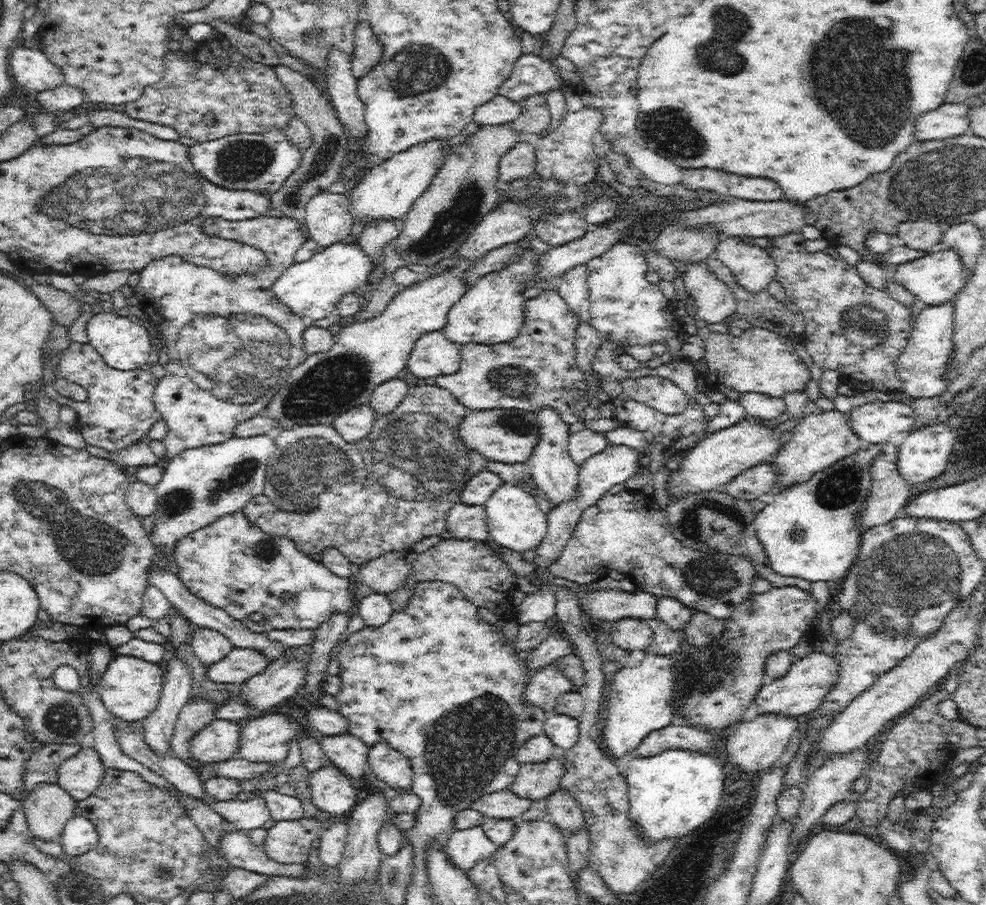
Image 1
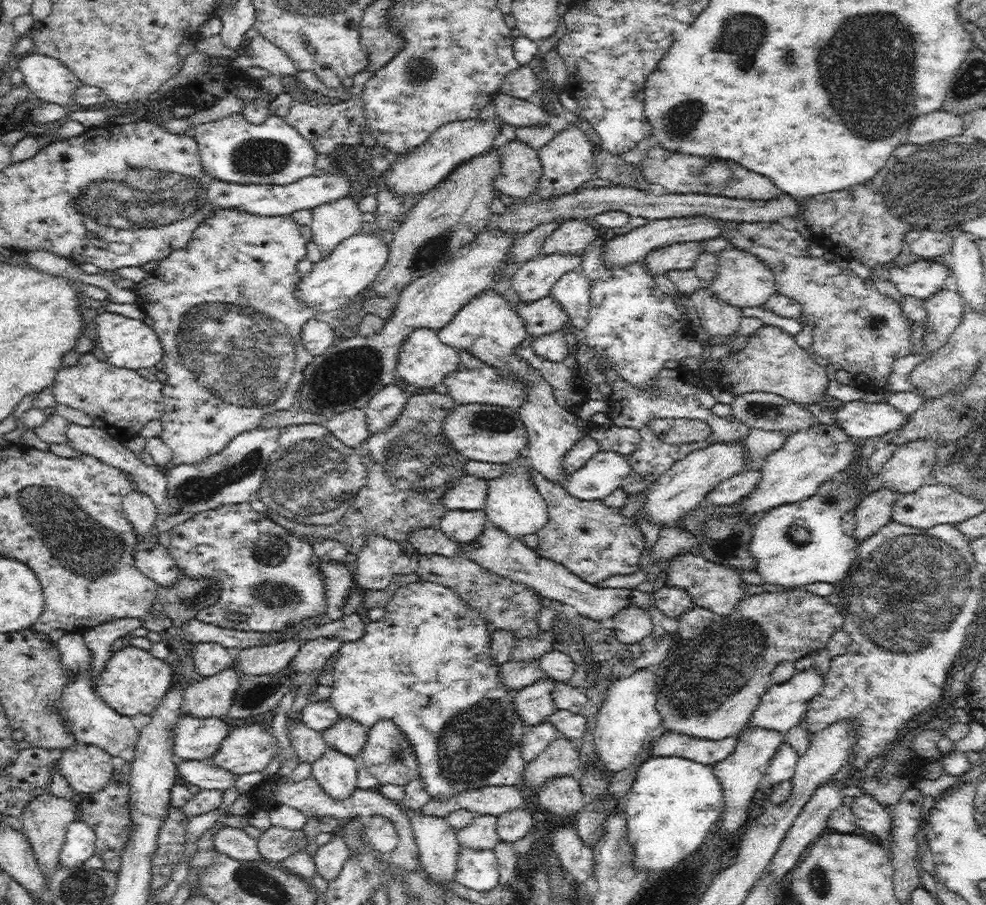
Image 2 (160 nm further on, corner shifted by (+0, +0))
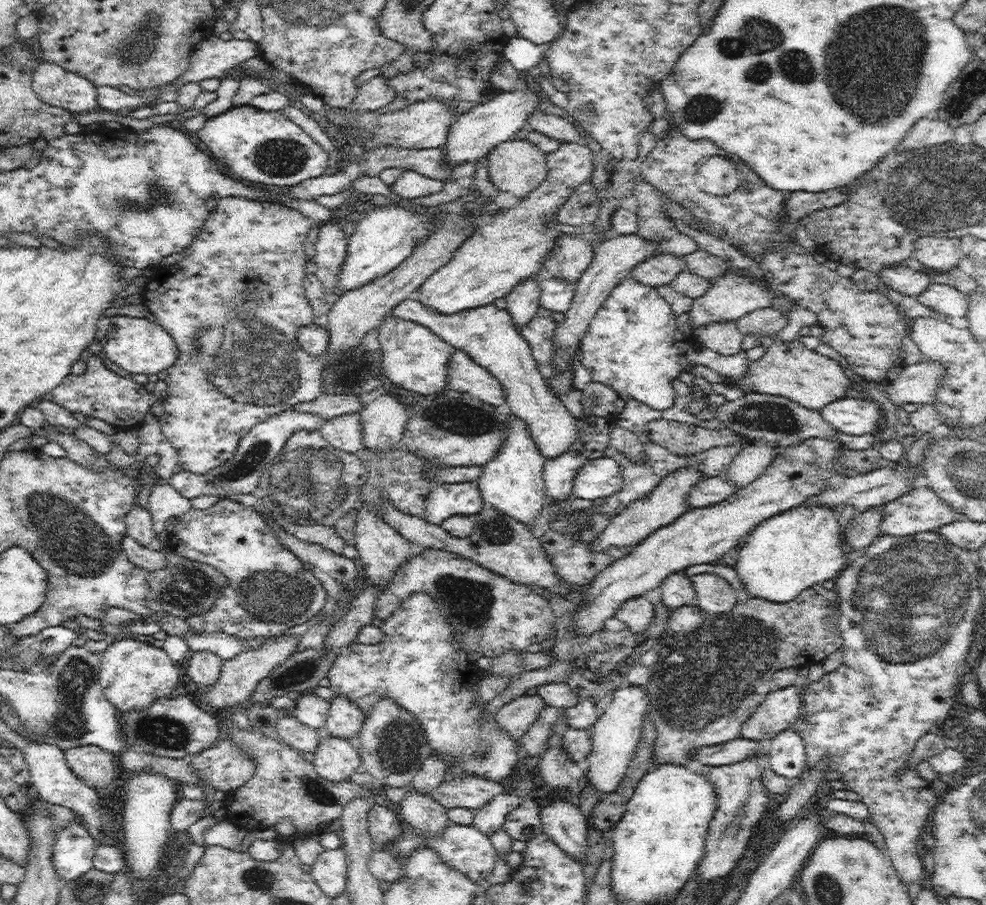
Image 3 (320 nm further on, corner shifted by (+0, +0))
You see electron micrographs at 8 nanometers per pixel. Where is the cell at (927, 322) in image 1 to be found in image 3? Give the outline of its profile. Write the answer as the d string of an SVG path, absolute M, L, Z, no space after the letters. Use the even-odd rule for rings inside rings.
M930 283L916 298L942 318L967 316L968 296L953 286Z

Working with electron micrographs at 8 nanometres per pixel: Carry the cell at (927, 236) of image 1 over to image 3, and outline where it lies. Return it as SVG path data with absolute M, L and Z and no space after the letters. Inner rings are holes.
M928 236L918 238L913 243L914 256L924 265L926 270L953 270L962 258L960 238L935 238Z

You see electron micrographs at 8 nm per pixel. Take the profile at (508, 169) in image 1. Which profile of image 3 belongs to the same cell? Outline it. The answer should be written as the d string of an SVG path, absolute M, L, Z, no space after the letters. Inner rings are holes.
M512 138L495 146L487 156L488 174L494 186L508 191L518 199L530 194L545 178L549 169L546 153L528 139Z

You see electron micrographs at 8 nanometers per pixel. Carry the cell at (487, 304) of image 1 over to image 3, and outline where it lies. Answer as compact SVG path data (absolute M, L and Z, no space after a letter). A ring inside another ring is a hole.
M407 299L400 302L391 314L401 320L427 326L448 344L467 352L474 362L489 371L504 388L505 402L510 408L510 414L528 424L530 435L536 441L544 460L556 458L564 451L571 450L572 443L579 433L576 417L573 417L560 399L554 395L552 384L544 381L540 375L530 345L524 333L512 321L508 310L500 310L491 303L447 316L423 306L422 302Z

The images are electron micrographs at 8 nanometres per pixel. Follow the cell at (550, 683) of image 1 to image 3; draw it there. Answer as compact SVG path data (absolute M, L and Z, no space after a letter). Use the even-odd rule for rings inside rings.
M533 691L526 692L510 702L506 702L497 712L496 725L510 737L521 740L524 734L538 720L545 702Z

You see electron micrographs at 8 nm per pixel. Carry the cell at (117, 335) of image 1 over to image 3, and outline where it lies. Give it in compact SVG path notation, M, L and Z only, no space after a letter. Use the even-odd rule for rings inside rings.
M116 316L116 332L113 338L103 345L102 356L107 356L127 374L158 374L170 369L178 360L178 347L166 329L146 318Z

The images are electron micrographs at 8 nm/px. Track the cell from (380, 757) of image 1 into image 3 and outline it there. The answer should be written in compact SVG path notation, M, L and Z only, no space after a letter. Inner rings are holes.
M388 697L374 703L357 737L360 738L361 769L370 774L374 788L381 790L385 787L409 788L415 774L431 756L431 747L421 723Z

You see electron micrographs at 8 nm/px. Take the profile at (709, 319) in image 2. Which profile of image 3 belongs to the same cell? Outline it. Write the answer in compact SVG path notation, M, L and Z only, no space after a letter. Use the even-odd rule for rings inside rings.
M723 321L692 329L691 334L698 343L718 354L730 356L742 350L742 340L745 335L736 329L735 322Z

